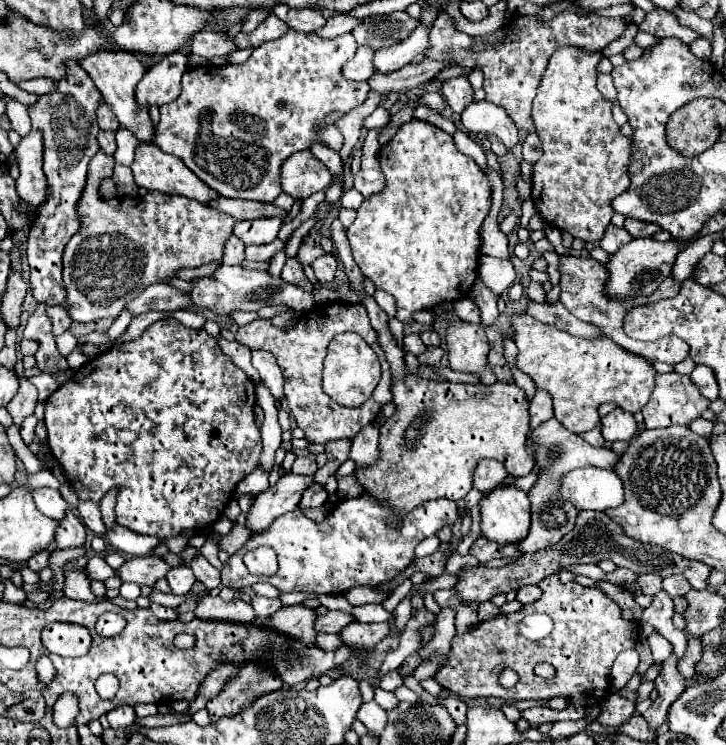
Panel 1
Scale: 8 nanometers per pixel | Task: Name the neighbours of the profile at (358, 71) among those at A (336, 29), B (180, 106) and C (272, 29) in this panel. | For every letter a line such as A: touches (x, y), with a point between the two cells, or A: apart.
A: apart
B: touches (347, 78)
C: apart

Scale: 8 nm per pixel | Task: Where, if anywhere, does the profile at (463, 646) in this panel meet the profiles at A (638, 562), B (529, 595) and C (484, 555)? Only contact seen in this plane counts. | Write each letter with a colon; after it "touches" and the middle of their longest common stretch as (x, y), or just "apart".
A: touches (547, 576)
B: touches (539, 598)
C: apart

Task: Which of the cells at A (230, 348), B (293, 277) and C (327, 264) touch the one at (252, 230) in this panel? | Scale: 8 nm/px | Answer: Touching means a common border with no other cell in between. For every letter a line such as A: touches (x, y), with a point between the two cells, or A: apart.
A: apart
B: apart
C: apart

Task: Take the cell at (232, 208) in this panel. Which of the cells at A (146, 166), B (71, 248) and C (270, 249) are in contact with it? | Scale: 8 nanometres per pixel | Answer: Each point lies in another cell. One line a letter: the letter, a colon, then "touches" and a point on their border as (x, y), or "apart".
A: touches (212, 198)
B: touches (221, 212)
C: apart

